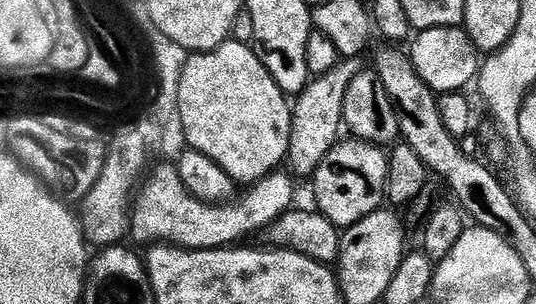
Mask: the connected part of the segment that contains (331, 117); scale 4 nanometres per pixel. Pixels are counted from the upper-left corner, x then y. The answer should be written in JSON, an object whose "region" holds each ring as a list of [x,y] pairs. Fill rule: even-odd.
{"region":[[[355,58],[344,59],[329,74],[314,77],[302,92],[298,93],[291,109],[291,133],[289,134],[289,150],[286,163],[291,164],[290,171],[296,177],[314,177],[317,166],[331,153],[332,148],[340,143],[343,128],[343,103],[345,90],[349,82],[360,71],[360,61]]]}

